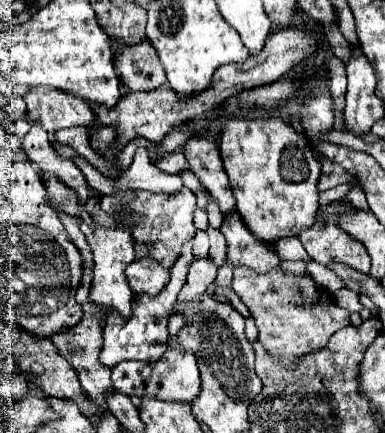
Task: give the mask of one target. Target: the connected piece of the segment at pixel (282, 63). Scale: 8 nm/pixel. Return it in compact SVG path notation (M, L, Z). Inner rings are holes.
M292 28L274 30L270 34L270 38L266 38L264 48L256 56L250 54L244 62L220 66L214 72L212 84L198 94L180 96L172 88L156 88L150 92L128 92L126 96L120 98L120 102L114 108L92 106L92 110L96 112L100 124L116 126L120 148L126 146L136 136L144 136L152 142L162 142L162 138L166 134L170 134L174 128L182 126L184 122L190 122L192 116L208 114L208 112L216 110L218 106L222 106L224 100L228 100L228 98L232 98L244 90L252 90L256 86L264 86L264 84L278 80L284 72L292 70L300 60L304 60L306 56L316 52L318 46L320 46L318 34L308 34L304 30L292 30Z

